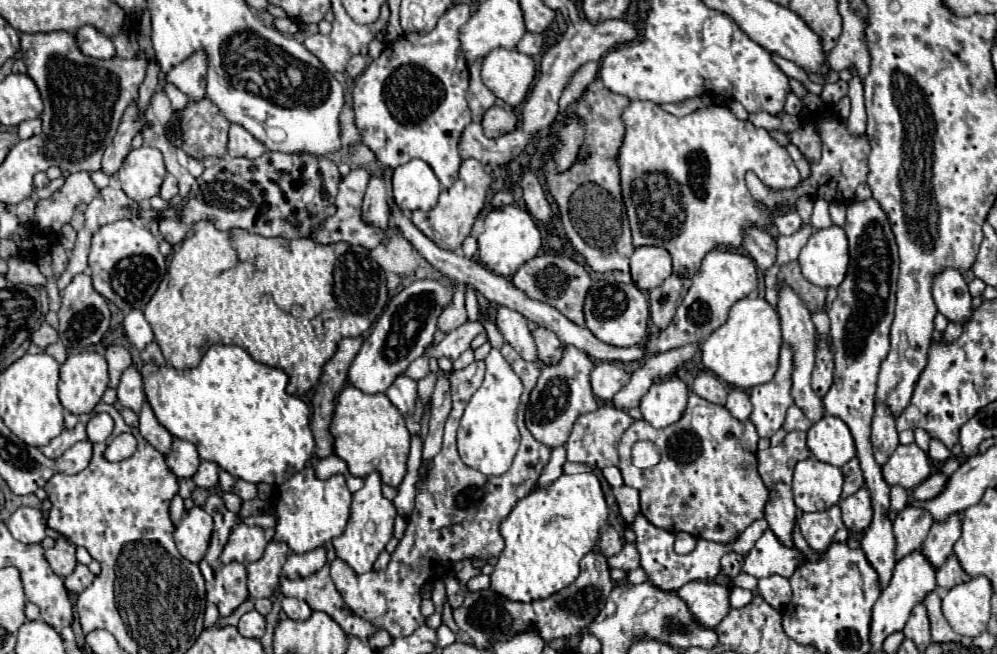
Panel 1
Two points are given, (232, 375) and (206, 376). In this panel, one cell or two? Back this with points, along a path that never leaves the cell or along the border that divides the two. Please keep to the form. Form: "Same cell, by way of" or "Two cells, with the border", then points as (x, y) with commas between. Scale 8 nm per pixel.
Same cell, by way of (219, 374)

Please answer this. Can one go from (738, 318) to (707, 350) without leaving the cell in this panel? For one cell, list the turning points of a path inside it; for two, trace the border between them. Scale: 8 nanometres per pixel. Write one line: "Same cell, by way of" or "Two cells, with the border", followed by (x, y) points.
Same cell, by way of (725, 342)

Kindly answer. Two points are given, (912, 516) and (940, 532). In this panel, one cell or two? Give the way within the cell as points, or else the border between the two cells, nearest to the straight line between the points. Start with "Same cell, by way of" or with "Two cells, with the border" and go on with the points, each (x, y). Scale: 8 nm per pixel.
Two cells, with the border (922, 548), (923, 543), (925, 542), (925, 539), (927, 538), (927, 535), (929, 534), (931, 527), (933, 526), (934, 521)

